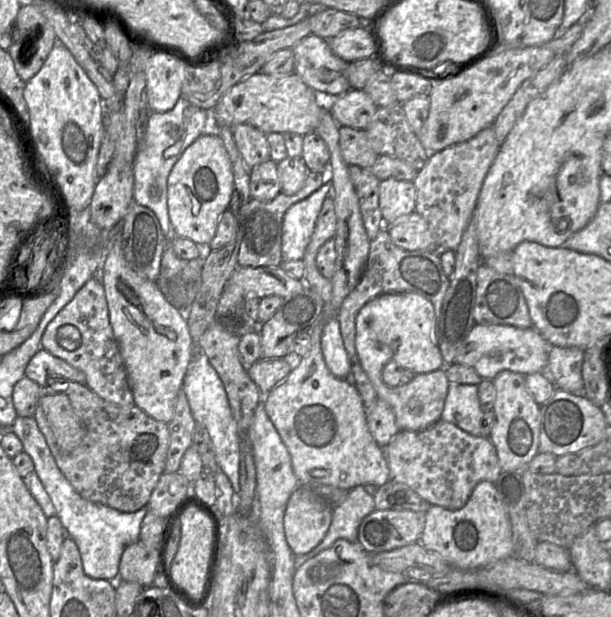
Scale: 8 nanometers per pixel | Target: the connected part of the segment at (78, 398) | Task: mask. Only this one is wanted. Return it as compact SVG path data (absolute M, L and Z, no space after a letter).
M60 381L40 386L39 399L57 392L68 396L73 410L86 428L81 444L69 454L62 453L39 403L34 418L66 479L79 495L91 502L127 513L144 507L164 472L170 443L168 425L153 419L136 405L119 406L106 401L87 385L77 382Z

